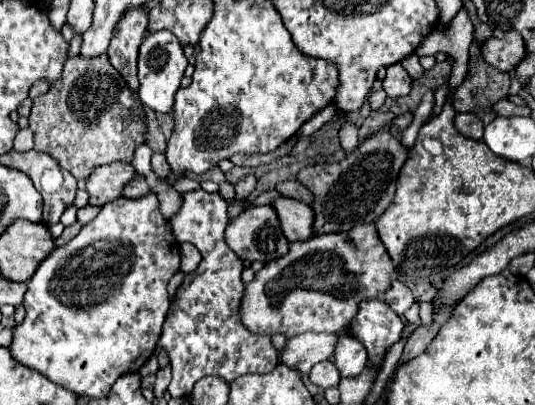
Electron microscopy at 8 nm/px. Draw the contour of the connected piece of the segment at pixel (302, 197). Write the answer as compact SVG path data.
M295 179L295 181L283 181L283 183L279 183L275 189L277 189L281 195L287 195L287 197L297 199L297 201L303 201L303 203L311 203L311 199L313 199L313 195L309 193L309 189L303 187L297 179Z

